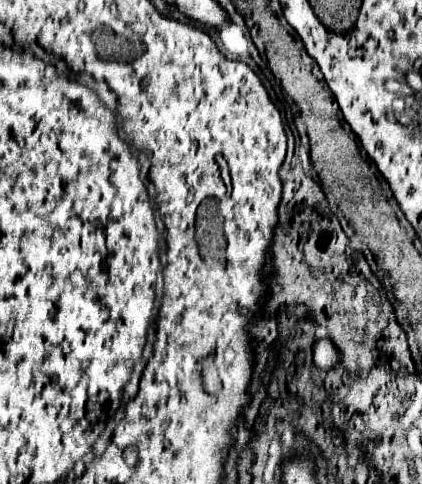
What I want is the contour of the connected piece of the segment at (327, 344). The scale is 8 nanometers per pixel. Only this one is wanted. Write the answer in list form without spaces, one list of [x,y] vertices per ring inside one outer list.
[[[320,339],[313,345],[313,364],[324,372],[337,366],[340,361],[335,346],[331,341]]]

